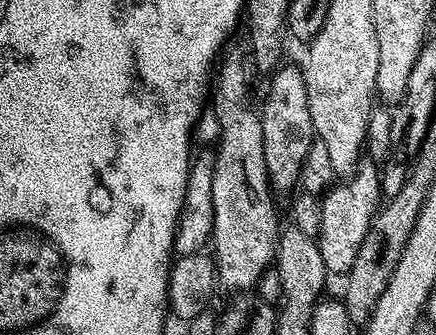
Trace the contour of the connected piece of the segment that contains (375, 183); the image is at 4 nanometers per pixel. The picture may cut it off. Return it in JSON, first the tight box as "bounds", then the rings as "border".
{"bounds":[316,161,382,273],"border":[[[362,161],[352,175],[335,182],[334,186],[321,196],[322,208],[316,242],[320,249],[320,257],[324,257],[327,272],[346,273],[350,270],[357,251],[369,232],[370,222],[378,211],[381,192],[382,177],[379,164],[374,161]]]}

